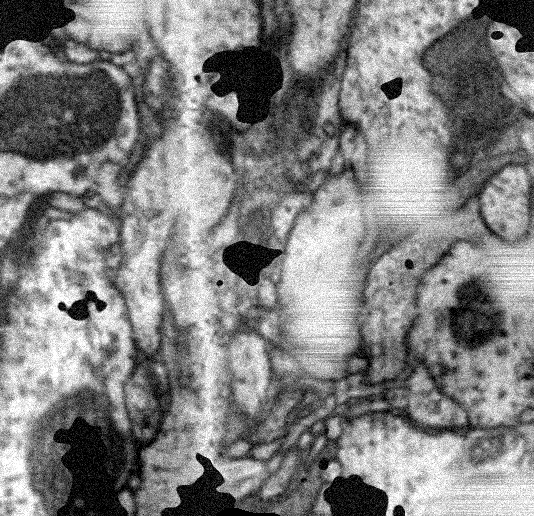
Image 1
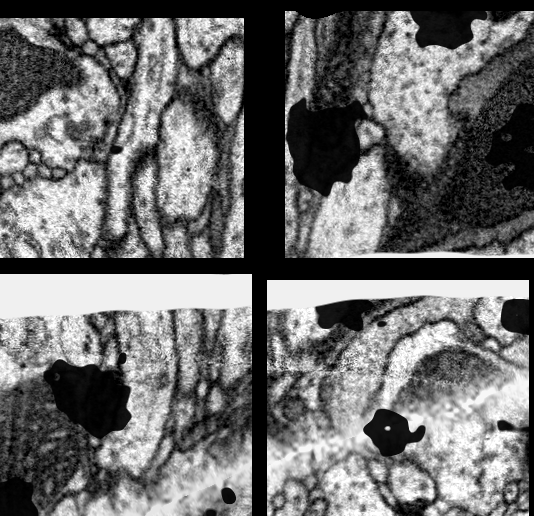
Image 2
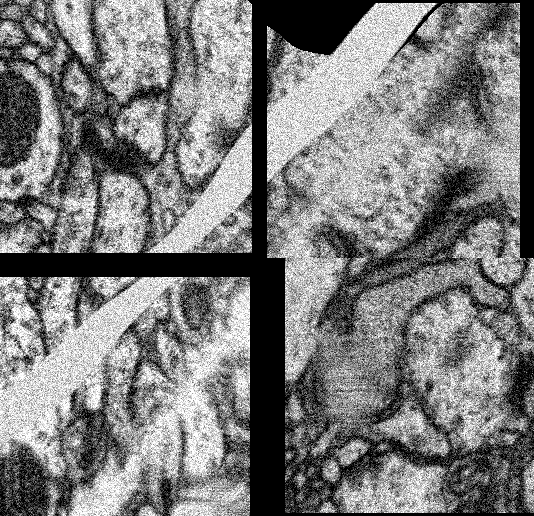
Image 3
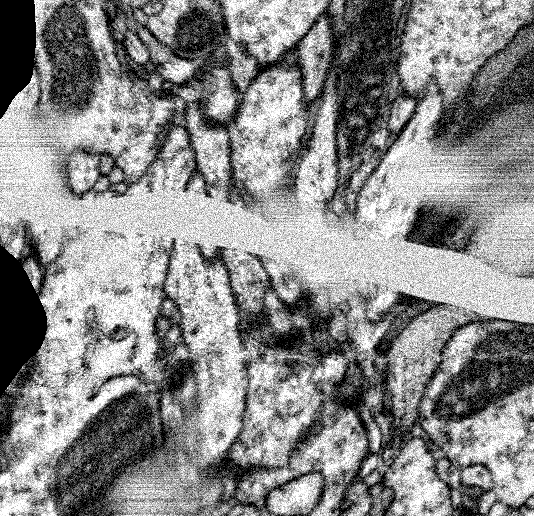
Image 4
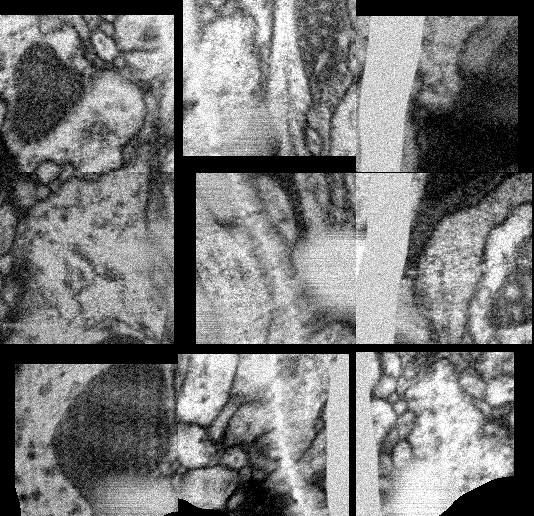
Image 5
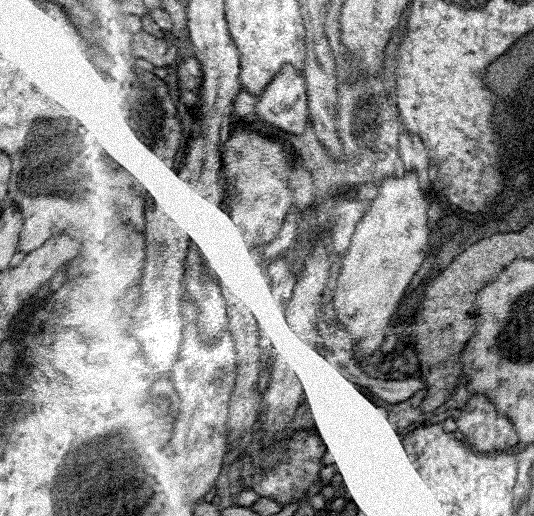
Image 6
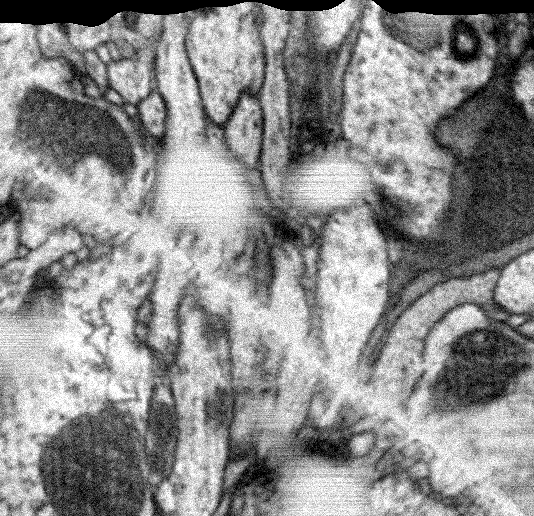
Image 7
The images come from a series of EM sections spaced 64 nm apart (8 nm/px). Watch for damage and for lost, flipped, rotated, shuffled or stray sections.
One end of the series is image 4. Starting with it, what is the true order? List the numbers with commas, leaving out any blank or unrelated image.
4, 5, 2, 7, 6, 1, 3

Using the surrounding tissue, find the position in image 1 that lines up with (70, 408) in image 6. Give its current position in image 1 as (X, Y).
(48, 345)

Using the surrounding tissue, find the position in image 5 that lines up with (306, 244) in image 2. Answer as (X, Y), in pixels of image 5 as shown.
(340, 193)

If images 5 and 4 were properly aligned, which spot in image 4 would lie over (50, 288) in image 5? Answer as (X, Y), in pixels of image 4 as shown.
(64, 353)

